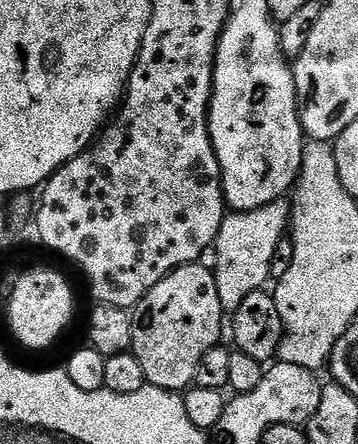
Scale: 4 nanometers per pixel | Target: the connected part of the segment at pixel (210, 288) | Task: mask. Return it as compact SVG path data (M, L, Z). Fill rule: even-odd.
M205 263L185 264L172 270L132 309L132 351L140 358L144 369L146 383L152 388L163 388L169 392L185 393L194 384L196 374L202 367L202 360L208 350L219 347L222 336L222 303L220 294L216 294L216 278Z

